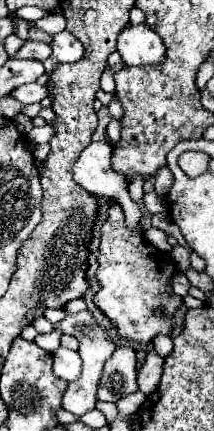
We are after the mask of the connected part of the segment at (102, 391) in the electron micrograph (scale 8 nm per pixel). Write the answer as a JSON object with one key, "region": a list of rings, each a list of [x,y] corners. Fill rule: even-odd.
{"region":[[[119,346],[103,368],[99,380],[97,399],[102,402],[117,402],[119,398],[137,390],[135,374],[137,354],[131,346]]]}

